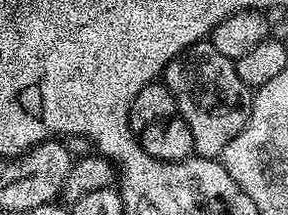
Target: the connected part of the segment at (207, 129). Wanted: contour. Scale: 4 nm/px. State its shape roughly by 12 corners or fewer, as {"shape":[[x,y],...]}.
{"shape":[[203,40],[164,81],[199,158],[221,159],[250,119],[235,59]]}

